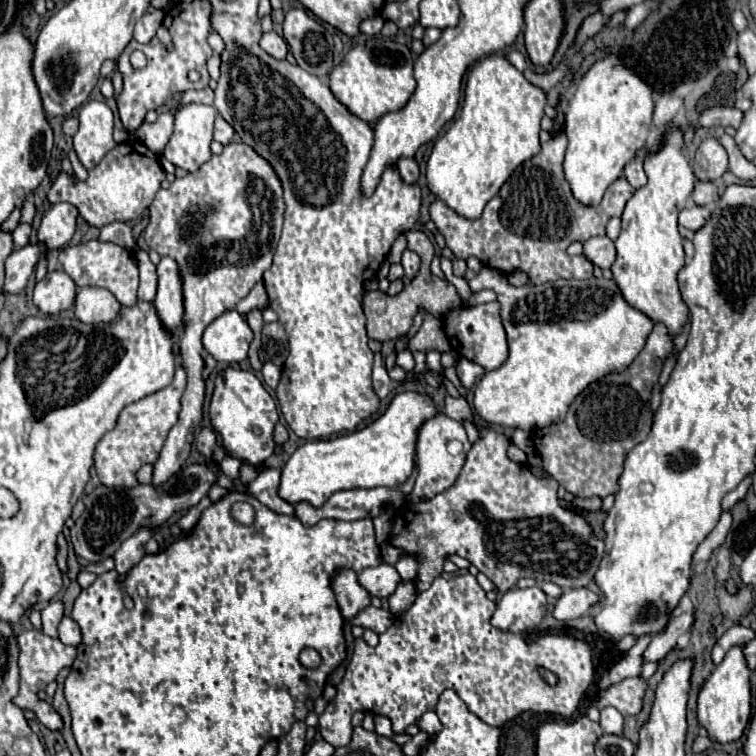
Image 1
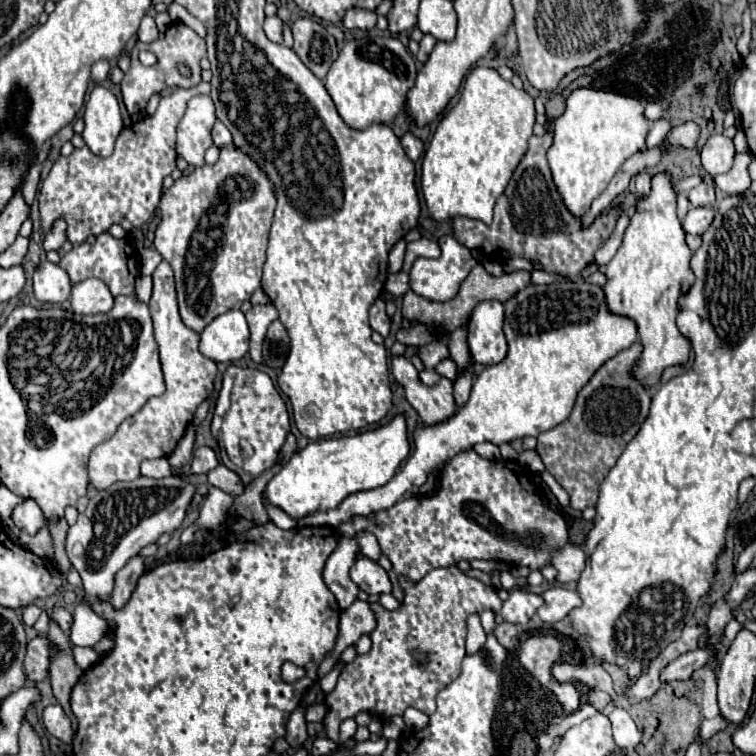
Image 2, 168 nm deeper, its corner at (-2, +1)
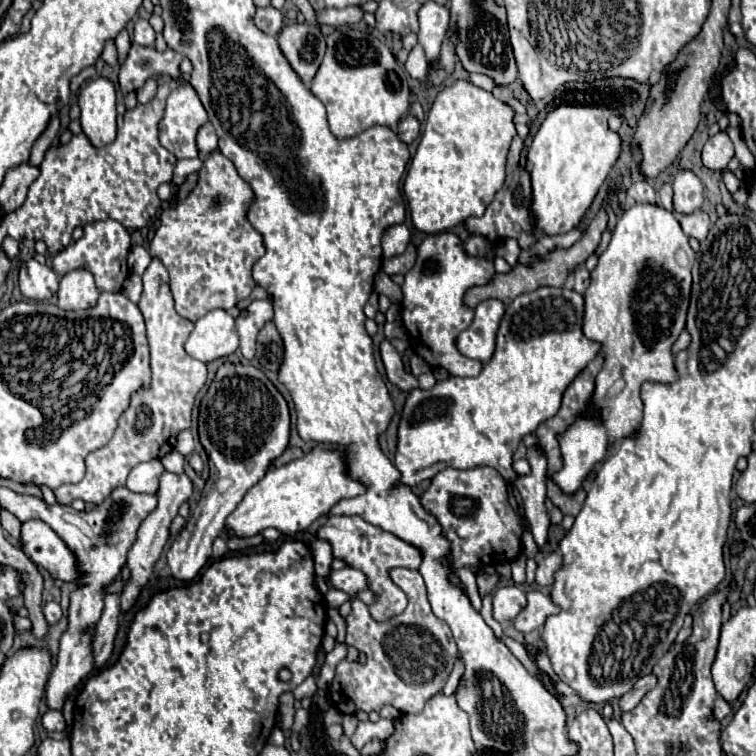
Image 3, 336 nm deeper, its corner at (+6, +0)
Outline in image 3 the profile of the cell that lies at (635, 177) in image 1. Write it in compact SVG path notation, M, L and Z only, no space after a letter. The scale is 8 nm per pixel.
M637 180L629 186L627 194L631 198L635 198L635 202L641 202L641 204L655 204L657 202L657 192L645 182L645 180Z

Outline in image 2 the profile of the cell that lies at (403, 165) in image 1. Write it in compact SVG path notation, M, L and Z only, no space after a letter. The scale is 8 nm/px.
M405 133L401 137L401 145L403 145L403 149L411 161L417 161L419 155L423 153L423 143L413 133Z

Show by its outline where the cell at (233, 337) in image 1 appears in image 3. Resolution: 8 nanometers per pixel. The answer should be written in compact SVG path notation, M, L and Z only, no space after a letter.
M211 310L195 322L195 330L185 342L189 356L211 362L233 354L239 348L235 320L225 310Z

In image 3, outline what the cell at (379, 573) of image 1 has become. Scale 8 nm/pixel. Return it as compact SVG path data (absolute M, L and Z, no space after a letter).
M341 568L337 572L331 572L329 576L329 584L337 590L343 590L345 594L349 594L351 598L355 598L357 592L365 590L367 588L367 578L363 576L363 572L355 570L355 568Z

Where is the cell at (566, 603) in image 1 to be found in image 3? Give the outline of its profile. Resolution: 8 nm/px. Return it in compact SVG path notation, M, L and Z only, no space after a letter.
M533 590L527 594L527 606L515 618L515 628L519 632L537 630L545 624L547 616L551 616L551 614L555 614L555 604L551 604L551 600L547 600L547 594Z

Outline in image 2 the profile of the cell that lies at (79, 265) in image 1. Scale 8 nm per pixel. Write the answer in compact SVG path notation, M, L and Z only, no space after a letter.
M109 233L99 235L95 243L75 245L67 255L61 257L59 265L69 273L69 277L71 277L73 283L85 281L89 277L101 279L109 287L109 291L113 293L113 297L117 297L117 295L131 295L135 291L135 279L139 275L135 249L129 245L129 241L115 239Z

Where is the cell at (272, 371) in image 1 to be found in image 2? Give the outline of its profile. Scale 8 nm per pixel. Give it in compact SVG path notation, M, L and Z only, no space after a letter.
M255 305L251 307L247 313L247 323L251 329L251 347L249 347L249 355L255 363L263 363L261 359L261 345L265 339L265 331L269 327L271 321L279 318L279 313L273 305Z

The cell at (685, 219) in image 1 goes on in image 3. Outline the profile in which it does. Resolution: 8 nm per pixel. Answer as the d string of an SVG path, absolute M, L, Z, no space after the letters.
M697 210L693 214L687 214L687 216L677 216L683 232L687 236L693 236L697 238L699 242L703 242L707 238L707 232L709 232L709 216L703 212L703 210Z

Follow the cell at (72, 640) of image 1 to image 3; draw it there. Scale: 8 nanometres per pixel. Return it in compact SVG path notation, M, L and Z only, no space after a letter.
M47 602L43 606L43 614L49 624L57 624L61 620L61 606L57 602Z

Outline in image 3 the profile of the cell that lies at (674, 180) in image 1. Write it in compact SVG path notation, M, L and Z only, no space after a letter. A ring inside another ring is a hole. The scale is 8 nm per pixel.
M635 204L617 220L613 238L591 270L591 284L583 294L583 334L601 346L605 362L595 378L587 414L577 416L567 432L557 436L563 466L551 474L551 480L561 492L575 494L619 440L637 436L643 414L639 398L643 382L675 380L671 348L685 330L693 260L695 252L673 212L653 204ZM651 268L663 270L667 276L643 276Z

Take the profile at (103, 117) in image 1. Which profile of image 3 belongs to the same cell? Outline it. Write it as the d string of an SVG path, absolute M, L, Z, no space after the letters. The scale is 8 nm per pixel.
M99 76L85 84L79 94L81 108L81 126L89 136L91 144L97 148L111 144L117 134L117 110L115 110L117 94L111 80Z

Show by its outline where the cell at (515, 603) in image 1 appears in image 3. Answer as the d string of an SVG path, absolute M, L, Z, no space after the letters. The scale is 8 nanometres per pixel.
M503 586L493 594L493 618L497 622L513 620L525 608L525 592L517 586Z

